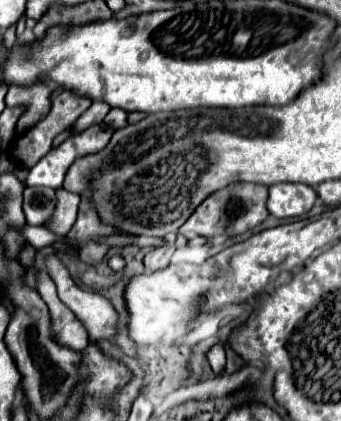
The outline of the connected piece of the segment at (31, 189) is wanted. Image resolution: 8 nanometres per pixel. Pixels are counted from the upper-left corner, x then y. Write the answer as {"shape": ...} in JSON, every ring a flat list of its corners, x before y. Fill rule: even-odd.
{"shape":[[27,186,23,190,23,212,29,224,41,226,55,210,55,190,43,186]]}

